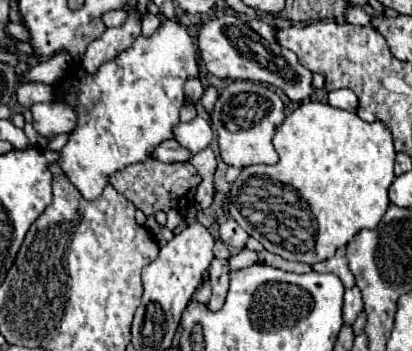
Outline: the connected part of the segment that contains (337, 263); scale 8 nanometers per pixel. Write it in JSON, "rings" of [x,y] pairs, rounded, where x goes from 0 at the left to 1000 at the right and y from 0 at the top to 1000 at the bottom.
{"rings":[[[823,707],[823,712],[818,712],[818,724],[813,724],[808,735],[799,735],[794,746],[774,746],[774,752],[765,752],[765,758],[760,758],[760,769],[765,769],[765,775],[803,775],[803,781],[823,786],[837,821],[862,815],[862,792],[857,792],[857,781],[852,781],[847,758],[842,758],[837,707]]]}

